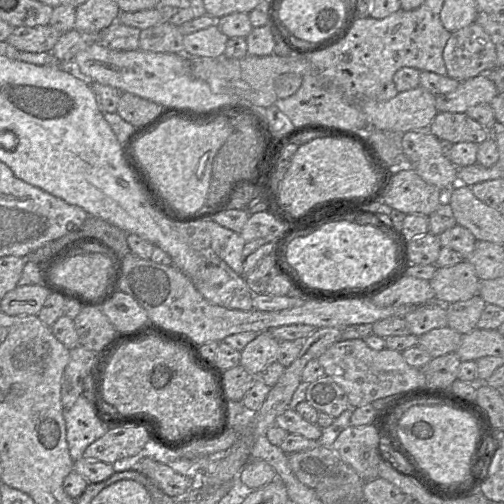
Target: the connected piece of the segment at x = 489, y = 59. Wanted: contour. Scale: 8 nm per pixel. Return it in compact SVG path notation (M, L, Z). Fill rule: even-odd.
M476 22L452 32L443 51L446 75L459 82L480 74L489 73L496 67L496 58L497 54L494 43L485 30Z

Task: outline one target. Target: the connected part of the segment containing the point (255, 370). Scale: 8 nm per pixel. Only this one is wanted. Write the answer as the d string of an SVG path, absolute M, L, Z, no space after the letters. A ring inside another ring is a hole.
M269 331L259 332L240 352L242 365L252 375L258 375L265 367L277 361L280 342Z

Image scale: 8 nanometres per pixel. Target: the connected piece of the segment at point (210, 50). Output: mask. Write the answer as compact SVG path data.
M217 21L214 25L199 30L197 32L185 35L183 37L184 52L191 56L217 58L223 57L228 42L228 37L221 32L217 26Z

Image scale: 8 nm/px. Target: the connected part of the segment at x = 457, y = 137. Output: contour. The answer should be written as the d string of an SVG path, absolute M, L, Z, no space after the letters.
M438 112L428 130L439 140L453 144L472 142L481 144L490 133L466 113Z

